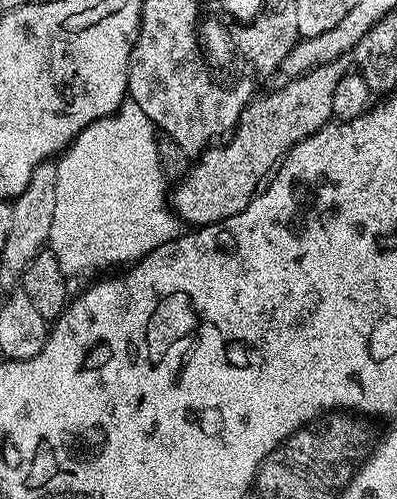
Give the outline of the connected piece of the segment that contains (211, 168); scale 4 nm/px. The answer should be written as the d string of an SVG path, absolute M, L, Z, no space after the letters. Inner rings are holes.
M331 63L324 65L319 68L312 68L307 74L302 76L296 76L294 80L285 80L282 83L282 88L277 89L275 92L269 93L267 96L258 95L256 98L250 100L249 105L243 110L243 114L239 118L239 122L232 129L231 135L228 137L229 145L224 148L221 142L214 143L212 146L205 149L200 156L196 157L195 163L189 169L189 175L185 176L176 185L177 188L172 189L171 192L171 207L174 212L177 213L178 220L184 222L189 226L204 226L207 224L214 224L219 222L223 218L231 218L235 214L239 214L250 204L253 197L257 195L259 189L270 179L271 173L280 165L281 161L284 160L285 155L290 152L293 147L299 142L303 142L311 134L318 132L323 125L330 123L332 117L332 94L335 91L335 86L339 82L341 76L343 75L342 69L337 69L338 65L336 63Z

